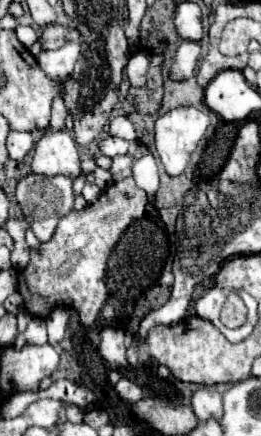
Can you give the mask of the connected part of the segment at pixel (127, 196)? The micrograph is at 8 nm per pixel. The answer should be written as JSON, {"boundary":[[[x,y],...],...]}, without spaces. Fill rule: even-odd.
{"boundary":[[[124,178],[120,182],[114,182],[106,192],[102,192],[98,202],[94,202],[92,206],[88,204],[80,212],[72,210],[70,214],[66,214],[58,222],[54,236],[48,242],[42,242],[38,250],[30,250],[28,266],[22,268],[22,272],[18,272],[18,292],[24,298],[26,312],[36,318],[48,318],[48,314],[58,304],[74,306],[80,312],[82,310],[82,292],[108,292],[104,282],[106,282],[106,262],[110,258],[110,252],[114,250],[114,246],[118,244],[120,236],[130,226],[130,222],[144,216],[146,204],[148,204],[146,192],[134,184],[134,178]]]}

